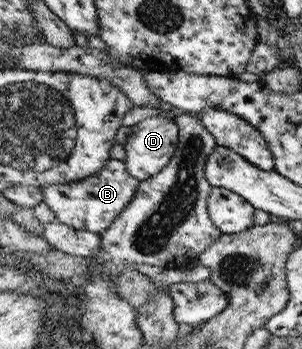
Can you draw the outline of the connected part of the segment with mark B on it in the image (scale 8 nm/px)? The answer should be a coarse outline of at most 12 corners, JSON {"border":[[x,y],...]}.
{"border":[[125,161],[41,186],[43,202],[76,232],[100,234],[140,183]]}

